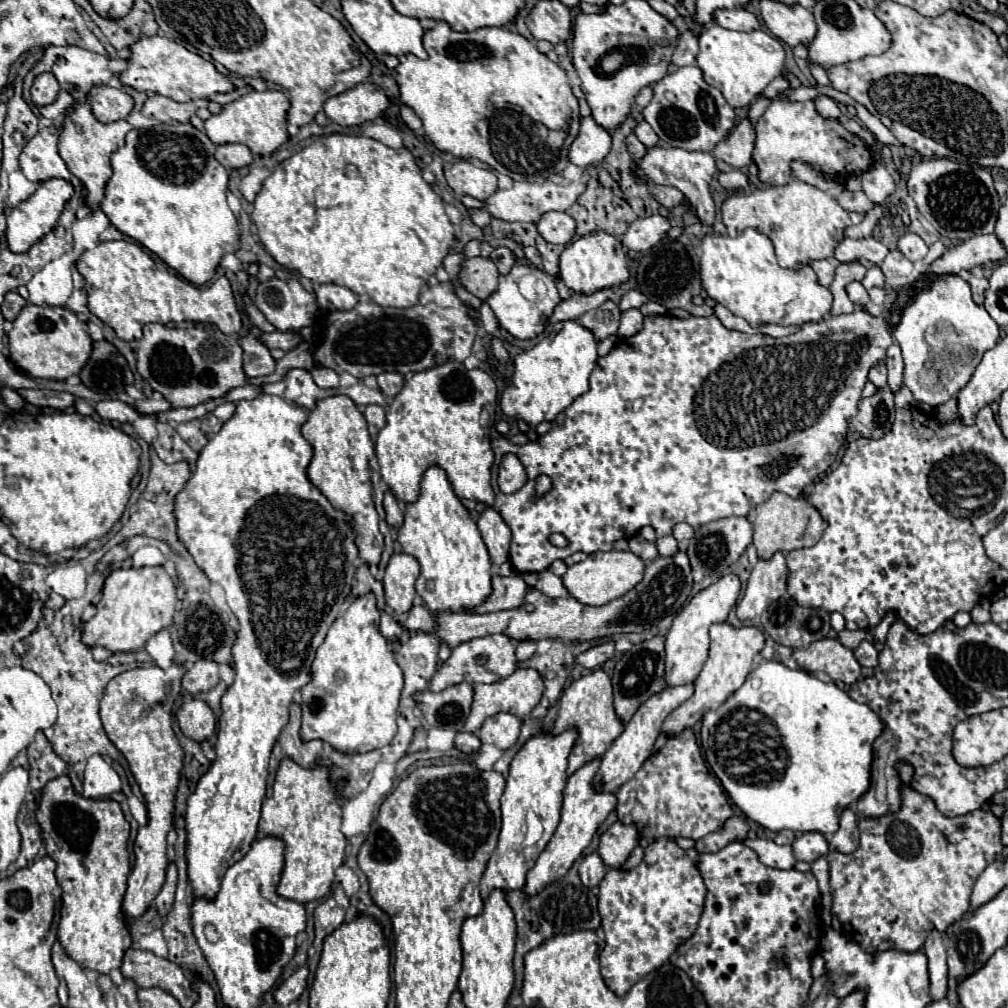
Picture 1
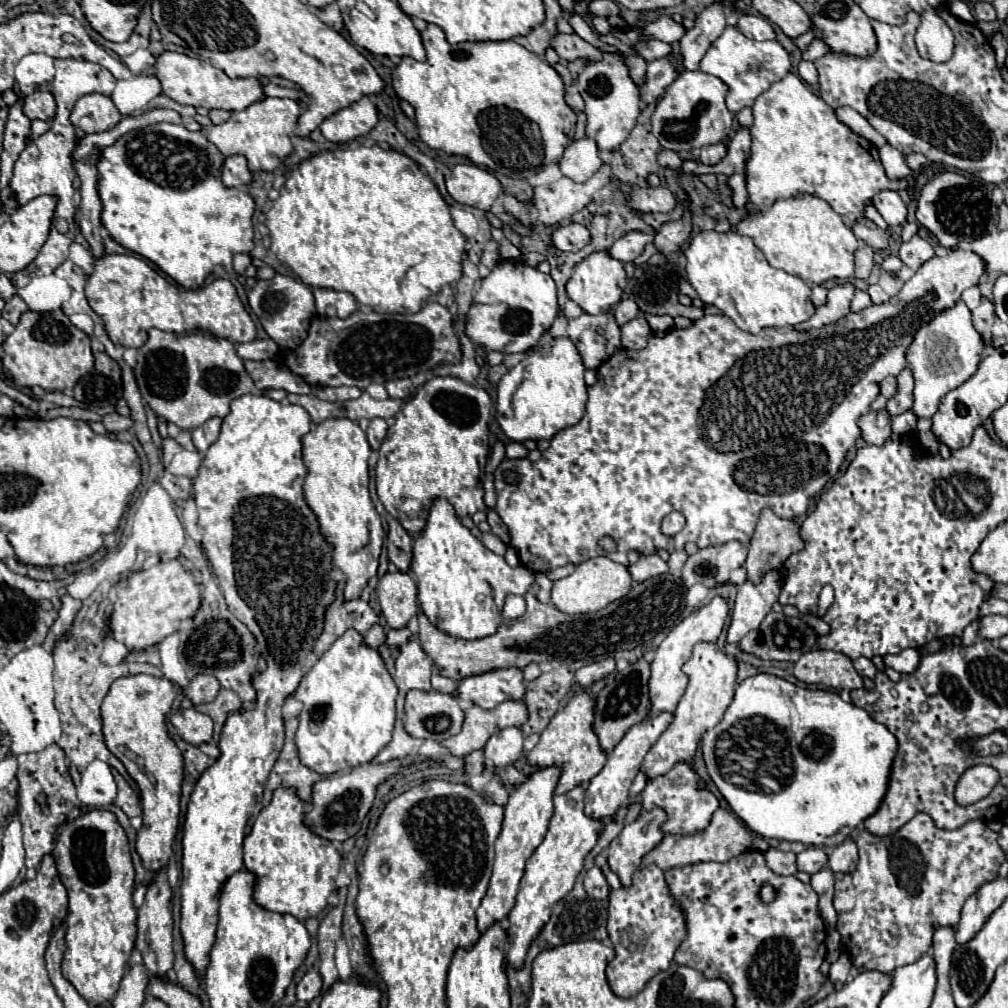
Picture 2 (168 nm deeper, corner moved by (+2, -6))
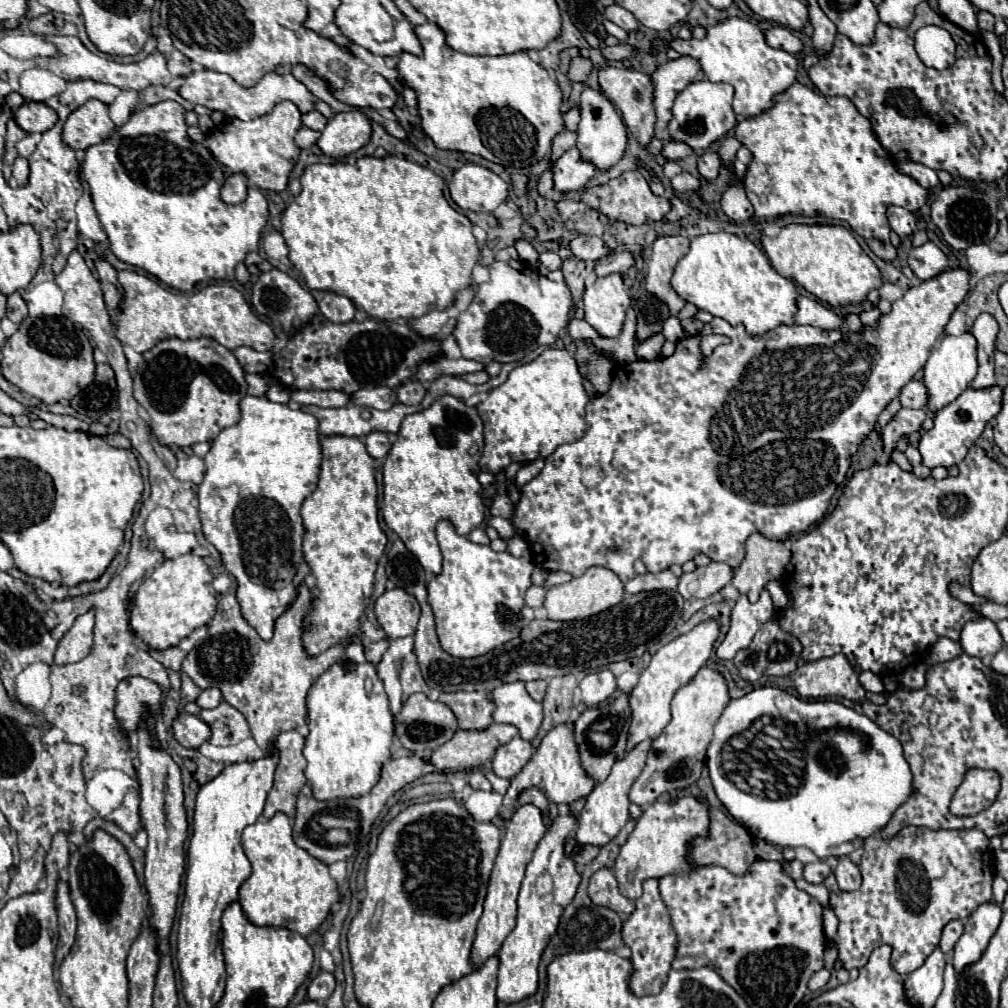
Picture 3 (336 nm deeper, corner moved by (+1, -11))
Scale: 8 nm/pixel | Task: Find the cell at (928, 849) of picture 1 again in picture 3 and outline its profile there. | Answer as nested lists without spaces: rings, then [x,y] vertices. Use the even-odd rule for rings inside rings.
[[[905,826],[891,840],[871,836],[865,840],[863,862],[859,870],[863,874],[863,884],[859,886],[859,890],[831,894],[831,906],[835,916],[839,918],[839,960],[847,970],[863,968],[873,948],[889,944],[893,946],[891,966],[903,976],[911,974],[913,970],[923,966],[925,958],[939,946],[939,936],[947,922],[955,918],[967,920],[979,904],[991,902],[993,898],[993,852],[989,848],[989,838],[977,828],[929,830],[921,826]]]

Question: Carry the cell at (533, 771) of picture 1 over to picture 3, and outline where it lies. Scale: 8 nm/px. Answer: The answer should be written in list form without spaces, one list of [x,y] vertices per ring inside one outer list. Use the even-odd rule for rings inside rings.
[[[525,804],[521,808],[517,808],[517,812],[513,814],[513,818],[507,824],[507,832],[505,838],[501,842],[493,872],[491,872],[491,880],[489,880],[489,888],[487,888],[487,898],[485,898],[485,910],[483,916],[477,924],[477,936],[471,948],[471,966],[473,970],[481,968],[489,956],[495,956],[503,944],[503,940],[507,938],[507,934],[511,932],[511,928],[515,928],[515,916],[517,916],[517,892],[521,886],[521,880],[525,876],[525,868],[531,862],[531,856],[537,848],[537,844],[541,842],[541,838],[545,836],[547,828],[543,824],[541,812],[539,808],[535,808],[533,804]]]

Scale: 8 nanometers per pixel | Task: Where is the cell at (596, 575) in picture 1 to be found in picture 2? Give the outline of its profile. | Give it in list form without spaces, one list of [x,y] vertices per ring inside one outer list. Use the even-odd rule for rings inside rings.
[[[594,557],[576,567],[576,571],[564,579],[554,581],[552,603],[564,613],[594,613],[612,601],[622,599],[632,585],[632,575],[626,565],[616,563],[608,557]]]

